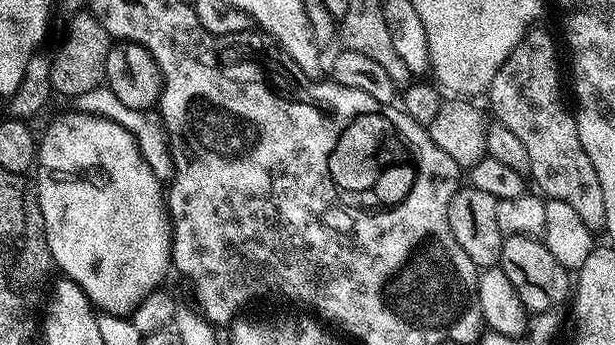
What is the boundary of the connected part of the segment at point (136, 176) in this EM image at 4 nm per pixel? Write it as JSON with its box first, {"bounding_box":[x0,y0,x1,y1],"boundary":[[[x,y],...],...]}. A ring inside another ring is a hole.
{"bounding_box":[37,111,173,317],"boundary":[[[71,111],[68,117],[63,117],[60,121],[55,122],[48,129],[44,137],[42,134],[41,140],[37,145],[37,170],[38,169],[39,185],[37,181],[37,196],[39,206],[41,207],[41,215],[45,219],[45,235],[49,243],[49,251],[51,252],[51,260],[54,268],[58,270],[58,272],[60,269],[60,271],[63,272],[60,274],[62,274],[66,280],[77,283],[77,287],[81,287],[81,291],[85,291],[85,295],[89,298],[92,306],[94,306],[96,310],[104,313],[113,313],[118,317],[126,317],[134,313],[137,306],[139,306],[154,289],[158,289],[164,284],[163,280],[167,277],[167,269],[169,273],[173,262],[171,259],[171,226],[165,204],[165,189],[159,177],[153,175],[153,171],[149,171],[149,165],[145,163],[145,159],[141,155],[131,133],[104,117],[92,117],[90,114]]]}

